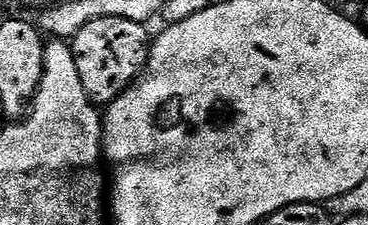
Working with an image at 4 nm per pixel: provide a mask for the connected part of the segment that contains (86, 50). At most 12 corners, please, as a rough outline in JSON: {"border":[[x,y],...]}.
{"border":[[97,18],[69,43],[81,86],[112,104],[147,65],[148,29]]}

